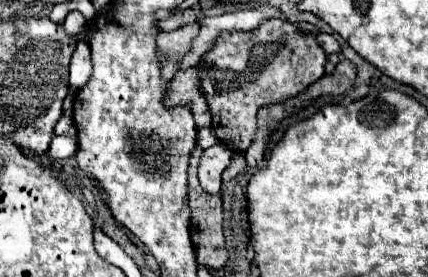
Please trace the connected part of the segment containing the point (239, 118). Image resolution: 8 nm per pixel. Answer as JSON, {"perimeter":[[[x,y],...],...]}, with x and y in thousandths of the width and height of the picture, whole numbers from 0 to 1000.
{"perimeter":[[[633,65],[619,72],[600,108],[582,123],[526,123],[526,137],[516,137],[507,173],[498,166],[498,181],[479,195],[474,209],[479,231],[470,231],[470,325],[498,412],[493,462],[530,534],[540,534],[544,549],[572,549],[586,527],[600,477],[605,390],[629,375],[652,375],[694,347],[699,332],[708,332],[717,310],[727,310],[759,267],[755,245],[764,224],[764,195],[745,166],[741,123],[745,101],[736,101],[722,79],[680,87],[680,79]]]}

